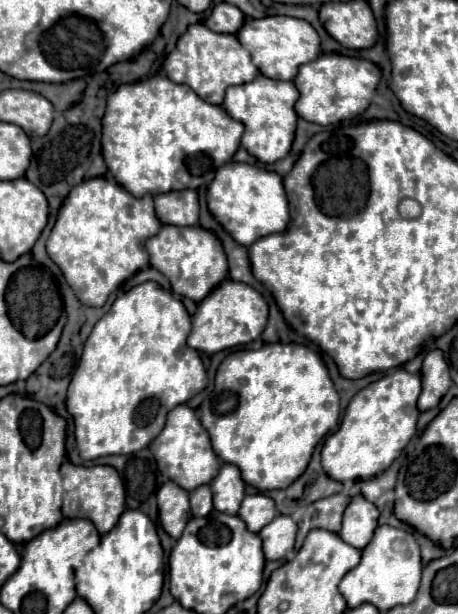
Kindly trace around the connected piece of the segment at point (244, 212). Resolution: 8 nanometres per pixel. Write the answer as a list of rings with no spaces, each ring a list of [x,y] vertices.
[[[230,161],[224,167],[220,167],[220,171],[216,171],[216,177],[208,187],[208,209],[216,217],[216,221],[240,245],[246,247],[252,245],[258,237],[284,231],[290,221],[282,177],[256,165],[236,161]]]

